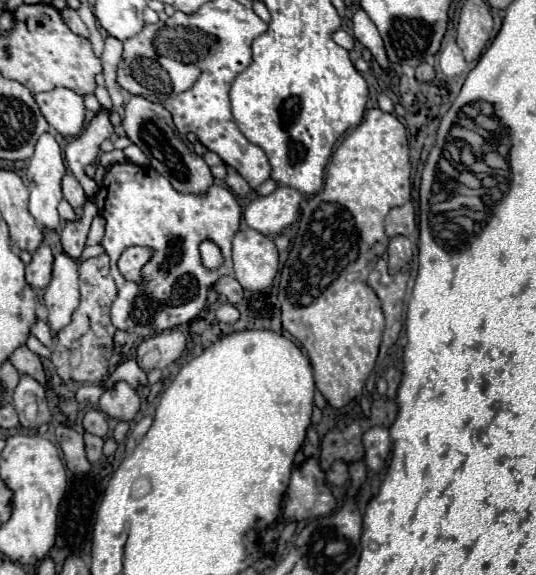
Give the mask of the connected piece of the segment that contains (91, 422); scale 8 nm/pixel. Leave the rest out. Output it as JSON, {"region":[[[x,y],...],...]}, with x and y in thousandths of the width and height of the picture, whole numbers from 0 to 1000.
{"region":[[[166,713],[159,720],[155,744],[159,744],[159,751],[170,751],[170,755],[188,758],[188,762],[196,762],[200,758],[200,748],[203,748],[200,730],[196,730],[196,720],[185,717],[185,713]]]}

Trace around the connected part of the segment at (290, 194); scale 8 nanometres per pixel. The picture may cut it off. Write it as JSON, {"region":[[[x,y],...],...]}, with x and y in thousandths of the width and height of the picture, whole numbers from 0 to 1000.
{"region":[[[521,323],[494,344],[476,344],[453,369],[457,390],[494,410],[517,410],[558,376],[562,337],[550,327]]]}

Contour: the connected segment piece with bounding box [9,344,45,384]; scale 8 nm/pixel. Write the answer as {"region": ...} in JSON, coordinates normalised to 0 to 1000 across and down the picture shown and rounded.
{"region":[[[47,598],[35,602],[24,616],[21,616],[21,633],[28,633],[28,640],[39,647],[39,650],[54,650],[62,654],[69,664],[84,668],[84,647],[80,647],[80,637],[76,637],[76,626],[69,616],[62,616]]]}

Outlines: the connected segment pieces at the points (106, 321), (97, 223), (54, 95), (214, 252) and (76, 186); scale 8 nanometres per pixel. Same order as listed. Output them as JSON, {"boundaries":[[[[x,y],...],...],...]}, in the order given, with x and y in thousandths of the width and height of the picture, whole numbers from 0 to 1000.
{"boundaries":[[[[196,438],[188,445],[166,449],[147,459],[147,494],[151,494],[151,529],[136,543],[136,560],[129,567],[121,567],[110,577],[110,584],[103,588],[95,630],[103,633],[106,650],[125,664],[129,661],[136,661],[136,664],[188,664],[203,650],[203,623],[211,616],[211,584],[218,577],[218,570],[207,563],[207,550],[203,550],[203,536],[218,515],[218,501],[215,501],[207,477],[203,477],[203,445]]],[[[177,376],[174,386],[170,386],[170,400],[166,400],[166,410],[162,410],[162,428],[177,428],[188,421],[192,414],[192,403],[196,403],[196,383],[188,376]]],[[[103,153],[95,160],[65,163],[76,198],[114,237],[147,237],[159,212],[155,170],[125,153]]],[[[379,421],[375,424],[375,449],[379,449],[379,459],[390,466],[390,470],[405,470],[412,463],[412,435],[397,424],[397,421]]],[[[121,303],[118,317],[114,317],[114,327],[118,327],[121,348],[125,348],[136,362],[147,362],[147,358],[159,355],[159,334],[155,334],[151,320],[140,313],[140,306]]]]}

